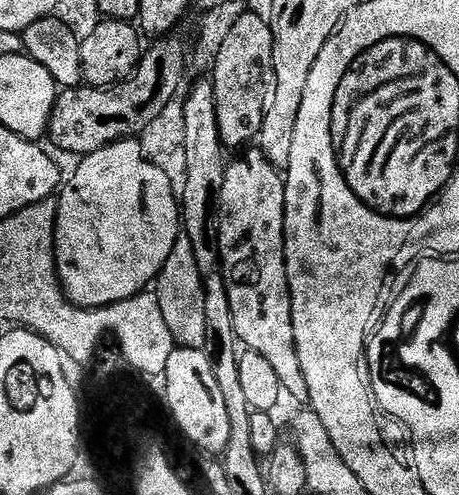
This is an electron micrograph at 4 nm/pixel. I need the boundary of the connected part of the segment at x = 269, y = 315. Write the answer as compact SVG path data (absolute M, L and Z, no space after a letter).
M250 148L238 157L241 157L238 161L230 160L226 164L217 217L221 270L225 276L227 299L231 302L231 319L235 319L235 335L238 342L248 352L263 355L263 359L267 359L268 365L275 370L275 375L279 378L282 394L286 398L294 397L295 400L305 403L309 400L309 393L305 390L307 375L303 375L303 367L296 353L291 295L285 266L284 191L286 178L282 170L276 169L264 157L260 148Z

